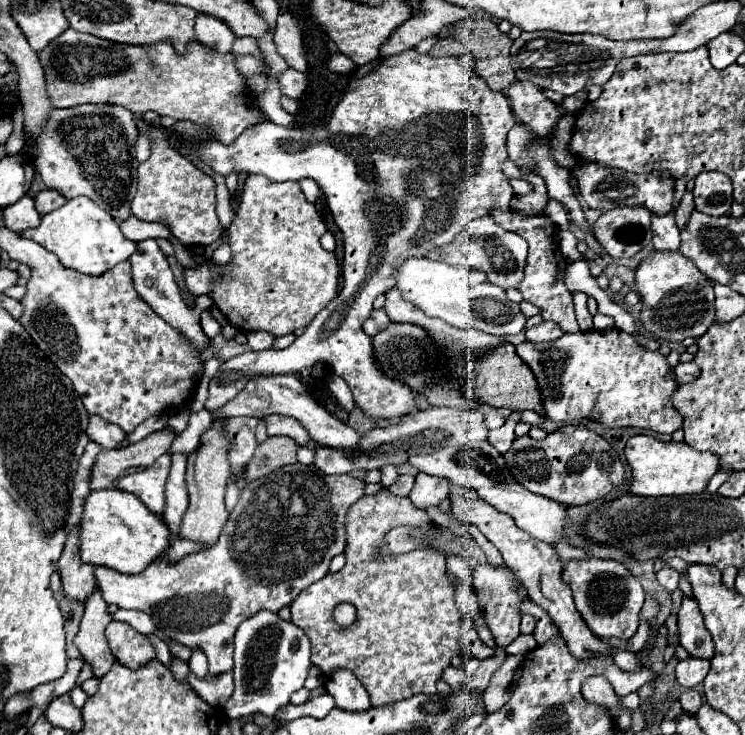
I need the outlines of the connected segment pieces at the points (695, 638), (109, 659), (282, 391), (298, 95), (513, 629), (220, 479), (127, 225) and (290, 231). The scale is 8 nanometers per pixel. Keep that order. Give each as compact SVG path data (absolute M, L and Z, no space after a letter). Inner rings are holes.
M683 595L683 601L677 613L677 627L679 627L681 647L685 647L693 657L711 659L711 655L715 653L713 639L703 625L703 615L699 611L699 605L689 595Z
M95 589L83 601L83 605L85 611L79 625L79 633L75 637L75 645L81 651L83 659L91 663L95 677L101 677L115 663L115 657L111 655L111 647L105 639L105 629L113 621L113 617L107 611L107 603L99 589Z
M269 375L269 377L253 377L247 387L229 403L219 409L209 411L211 417L235 417L235 415L249 415L249 417L265 417L265 415L287 415L297 419L309 433L315 443L327 447L343 447L345 451L355 451L355 443L359 443L359 433L353 431L349 425L337 421L329 415L309 393L309 389L293 375Z
M287 69L285 73L279 75L279 85L281 85L281 91L283 95L299 101L305 97L307 89L309 89L309 81L307 81L307 75L305 73L299 73L295 69Z
M479 563L473 571L473 587L477 593L479 607L485 615L487 627L493 633L497 647L505 649L519 635L519 623L521 623L521 609L519 607L523 601L523 597L515 588L511 571L507 571L507 567L499 567L493 563Z
M213 427L201 437L199 447L189 455L187 461L187 489L189 489L189 509L183 517L179 539L191 539L203 549L209 549L217 543L225 523L227 523L227 509L223 503L225 485L231 475L231 465L227 463L227 443L223 443L223 437Z
M129 215L125 221L119 223L121 231L125 237L133 239L133 241L143 241L147 237L155 239L155 237L169 237L169 231L159 225L159 223L147 223L147 221L139 221L135 215Z
M249 175L239 197L239 207L229 225L231 261L227 265L211 261L199 265L197 269L185 271L183 277L187 289L193 295L207 295L227 317L227 321L241 333L267 331L273 337L293 333L295 329L307 327L311 319L337 297L339 265L335 253L329 253L319 245L319 237L325 231L327 227L323 219L319 217L315 205L305 199L297 181L273 183L267 177Z

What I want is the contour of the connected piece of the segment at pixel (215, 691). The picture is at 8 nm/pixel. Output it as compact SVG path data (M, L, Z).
M190 671L188 682L197 689L197 693L201 697L205 697L211 705L219 705L219 707L225 705L225 701L233 693L233 673L231 671L217 676L217 679L211 683L201 683L201 680Z

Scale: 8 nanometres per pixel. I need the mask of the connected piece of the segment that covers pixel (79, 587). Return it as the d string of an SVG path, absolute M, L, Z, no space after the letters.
M81 525L69 531L57 569L61 575L65 595L83 601L91 593L91 589L97 587L97 583L95 583L95 565L83 563L79 557L79 529Z

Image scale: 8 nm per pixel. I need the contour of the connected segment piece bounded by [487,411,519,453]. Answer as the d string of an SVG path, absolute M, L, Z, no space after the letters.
M513 411L501 429L489 431L489 435L487 435L487 441L489 441L499 453L509 451L511 445L513 445L513 441L515 441L513 429L515 429L515 425L517 425L517 415L519 415L519 411Z

